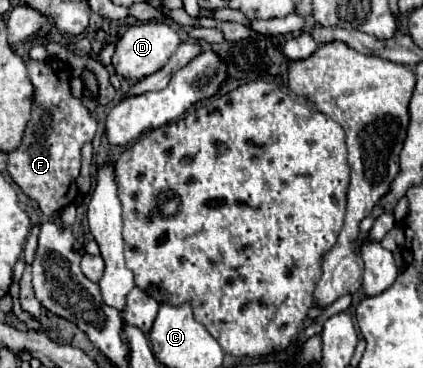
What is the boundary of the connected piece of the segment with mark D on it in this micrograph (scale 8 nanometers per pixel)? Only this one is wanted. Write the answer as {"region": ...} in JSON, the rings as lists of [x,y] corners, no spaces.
{"region":[[[166,21],[138,23],[138,25],[128,27],[128,31],[118,41],[114,57],[112,57],[112,65],[114,65],[116,73],[126,79],[144,79],[144,77],[160,71],[166,65],[166,61],[170,59],[170,55],[178,49],[180,43],[182,41],[180,41],[178,33]]]}

